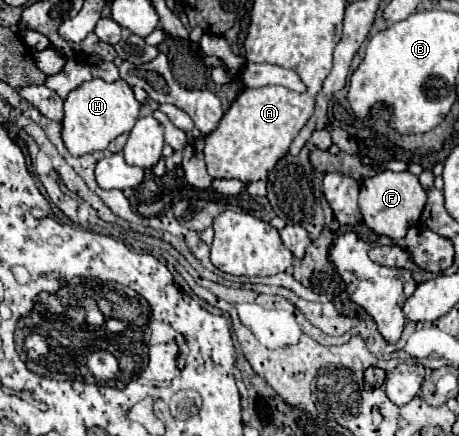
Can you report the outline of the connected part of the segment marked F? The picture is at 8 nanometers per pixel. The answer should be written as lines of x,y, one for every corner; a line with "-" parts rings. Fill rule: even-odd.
381,170
375,176
367,178
361,184
361,194
359,194
359,210
363,216
363,222
379,236
389,236
393,240
399,240
407,234
411,226
419,222
423,204
427,202
427,194
421,188
417,176
409,172
389,172

